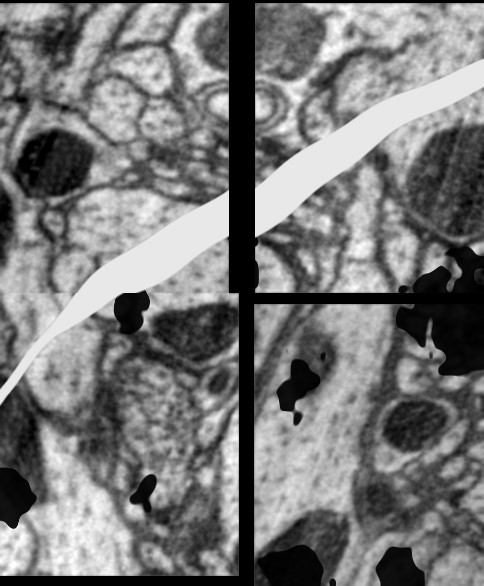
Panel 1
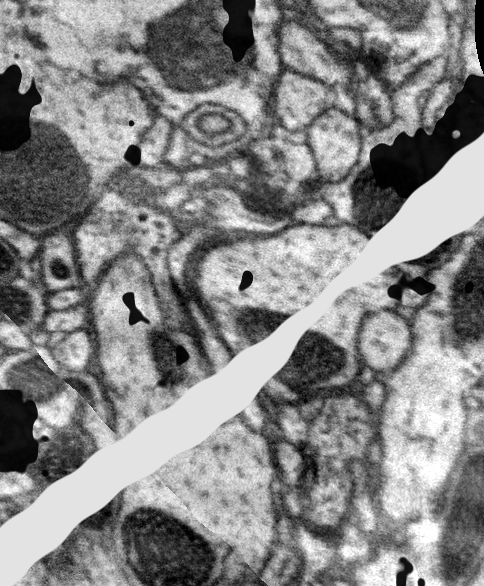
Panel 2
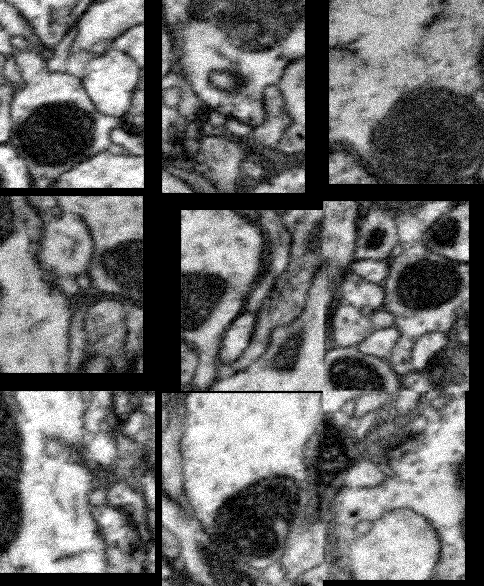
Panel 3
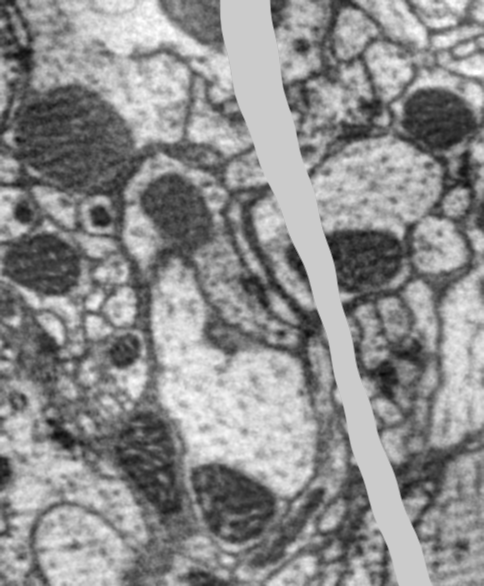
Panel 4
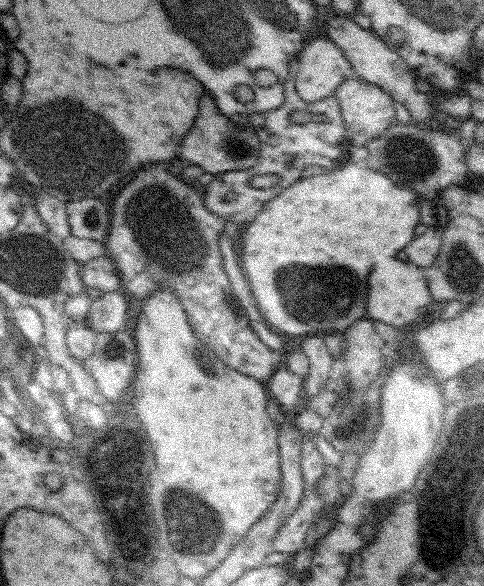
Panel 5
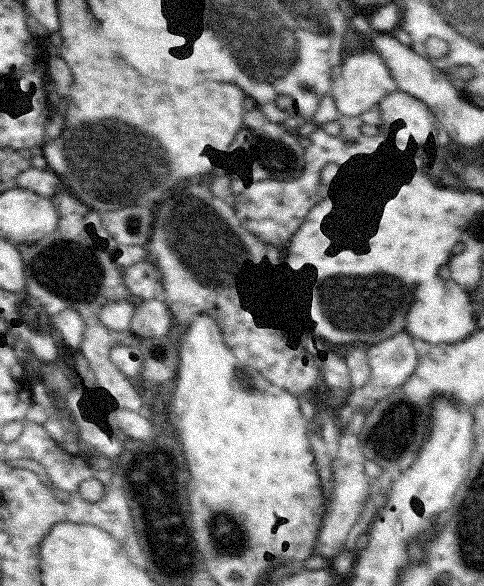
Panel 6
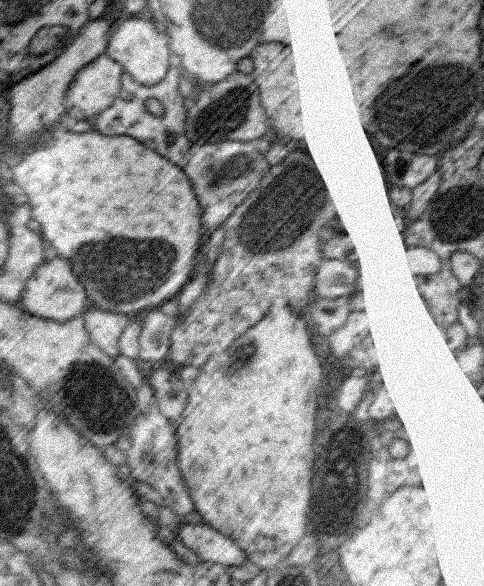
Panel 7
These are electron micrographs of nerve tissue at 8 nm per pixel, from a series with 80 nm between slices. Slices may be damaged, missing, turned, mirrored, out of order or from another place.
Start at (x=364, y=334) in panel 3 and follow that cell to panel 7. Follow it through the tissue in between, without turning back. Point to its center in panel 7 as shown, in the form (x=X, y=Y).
(x=336, y=278)

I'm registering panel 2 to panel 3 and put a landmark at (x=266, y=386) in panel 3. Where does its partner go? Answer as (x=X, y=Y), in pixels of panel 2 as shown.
(x=219, y=444)

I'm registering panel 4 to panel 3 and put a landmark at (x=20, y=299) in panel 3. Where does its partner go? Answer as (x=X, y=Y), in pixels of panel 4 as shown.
(x=479, y=292)

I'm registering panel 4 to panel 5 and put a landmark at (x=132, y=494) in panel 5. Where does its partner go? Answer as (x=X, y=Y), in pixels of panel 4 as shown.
(x=169, y=484)

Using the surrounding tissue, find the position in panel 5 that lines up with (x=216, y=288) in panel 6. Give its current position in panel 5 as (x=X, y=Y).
(x=179, y=280)

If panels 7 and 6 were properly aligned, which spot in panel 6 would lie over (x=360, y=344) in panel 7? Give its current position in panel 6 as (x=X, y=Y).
(x=135, y=385)

